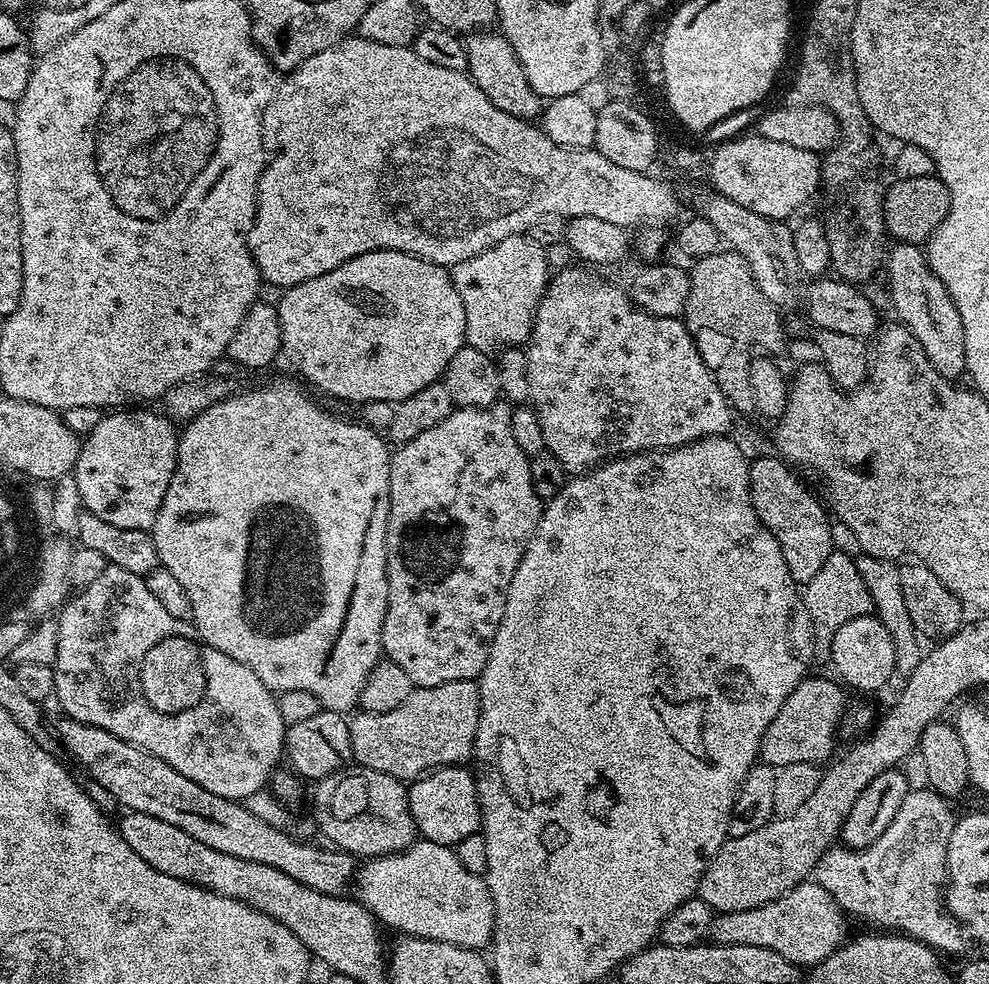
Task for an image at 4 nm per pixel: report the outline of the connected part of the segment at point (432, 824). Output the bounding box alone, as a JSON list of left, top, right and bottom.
[408,767,481,846]

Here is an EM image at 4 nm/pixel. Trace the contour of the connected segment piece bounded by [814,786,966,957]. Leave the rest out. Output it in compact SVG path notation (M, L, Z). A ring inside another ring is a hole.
M921 786L917 792L916 789L909 791L906 802L902 802L902 806L898 806L898 814L894 814L894 822L886 826L886 831L882 838L878 838L878 842L868 848L830 847L816 864L815 883L822 885L849 917L869 920L870 923L877 924L880 927L877 929L880 930L903 933L945 957L958 955L964 948L966 932L942 903L942 889L948 878L948 839L957 822L957 817L952 816L952 808L948 804L951 803L945 797L927 786Z

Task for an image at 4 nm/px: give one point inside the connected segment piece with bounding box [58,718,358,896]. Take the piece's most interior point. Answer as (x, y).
(139, 781)

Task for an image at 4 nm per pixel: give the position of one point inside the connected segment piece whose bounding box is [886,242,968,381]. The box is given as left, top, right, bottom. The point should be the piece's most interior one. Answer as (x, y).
(922, 304)

